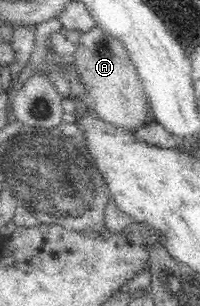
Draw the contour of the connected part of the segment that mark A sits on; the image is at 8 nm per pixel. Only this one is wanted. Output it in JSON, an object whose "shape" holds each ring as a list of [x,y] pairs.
{"shape":[[[95,26],[81,33],[79,46],[72,58],[79,71],[81,85],[85,87],[87,101],[97,113],[97,119],[125,130],[140,129],[151,121],[148,99],[145,97],[137,69],[125,45],[118,38],[113,38]]]}

